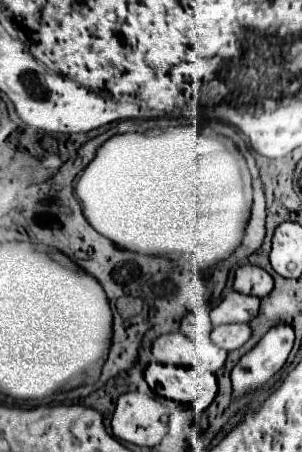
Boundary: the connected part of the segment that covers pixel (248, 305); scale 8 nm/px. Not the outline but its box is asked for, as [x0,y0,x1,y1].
[210,292,260,324]

